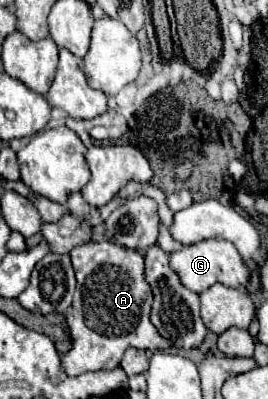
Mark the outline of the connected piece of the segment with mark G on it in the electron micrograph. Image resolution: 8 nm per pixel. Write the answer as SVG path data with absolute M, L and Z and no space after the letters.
M206 239L196 245L182 247L180 251L170 253L168 265L180 277L180 283L194 293L202 293L214 283L222 283L226 287L240 287L240 285L246 285L248 281L248 269L238 249L230 241L222 241L222 239Z

